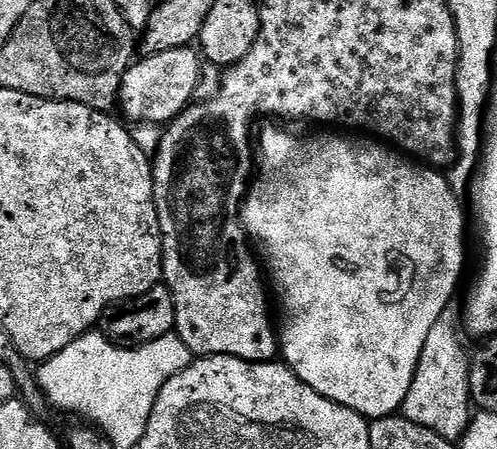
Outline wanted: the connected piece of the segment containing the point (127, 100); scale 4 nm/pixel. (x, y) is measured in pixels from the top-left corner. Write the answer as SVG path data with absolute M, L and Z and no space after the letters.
M193 47L151 53L134 60L123 75L119 109L133 121L149 121L145 123L153 127L164 126L194 100L202 62L198 50Z

